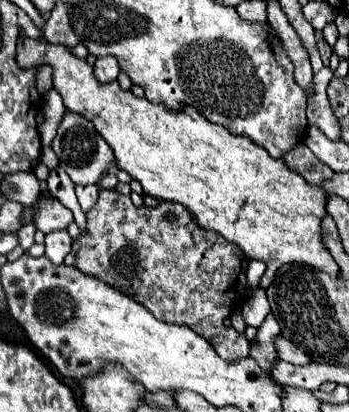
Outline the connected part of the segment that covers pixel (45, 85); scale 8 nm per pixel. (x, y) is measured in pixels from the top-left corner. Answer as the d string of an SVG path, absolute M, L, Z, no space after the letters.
M43 67L37 71L37 89L39 93L47 93L53 87L53 71L49 67Z

